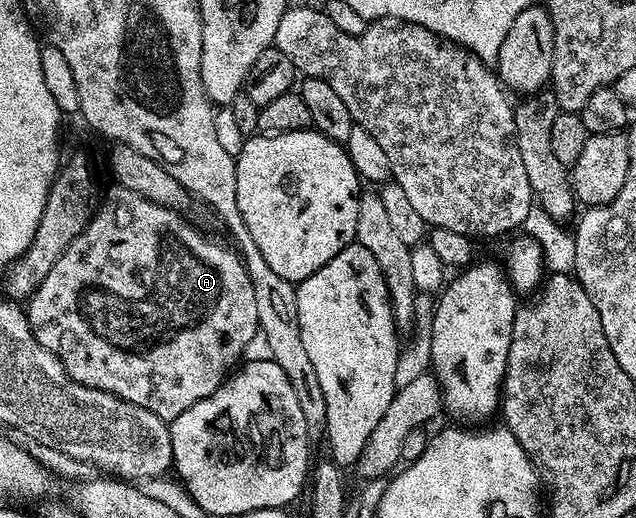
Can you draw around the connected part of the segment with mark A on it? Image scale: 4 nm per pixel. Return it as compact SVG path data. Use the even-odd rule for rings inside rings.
M121 189L119 193L120 198L110 199L101 210L99 208L93 213L87 228L66 248L49 275L42 280L41 286L27 299L27 318L38 344L60 358L64 371L75 382L95 390L105 390L107 394L118 396L138 408L146 408L156 418L171 424L178 416L182 416L182 412L186 412L186 408L213 394L224 383L225 378L229 377L233 367L245 357L244 349L255 338L257 341L260 328L258 300L254 300L254 284L250 284L250 276L235 249L227 250L226 247L211 242L198 227L191 226L184 219L185 215L181 211L159 206L157 202L146 200L129 190Z

